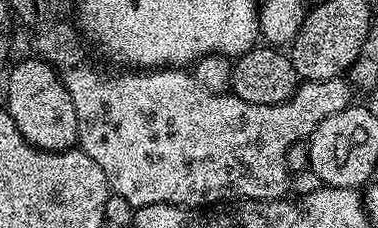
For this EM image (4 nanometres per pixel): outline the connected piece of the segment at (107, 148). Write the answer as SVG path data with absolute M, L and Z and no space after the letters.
M40 18L36 22L36 50L35 53L39 57L43 58L46 62L51 62L53 66L56 67L57 71L62 75L64 80L64 86L70 92L70 100L74 100L74 112L78 116L78 136L76 141L78 143L79 149L86 152L86 156L90 156L90 160L94 160L94 164L98 164L98 168L102 168L102 172L106 172L106 180L108 181L111 193L116 194L124 202L129 202L132 208L137 206L145 206L146 204L170 204L171 206L183 206L185 208L212 208L215 202L220 202L219 204L228 204L233 200L255 200L258 202L270 202L277 198L285 197L290 190L290 173L287 168L287 153L290 152L294 145L297 143L303 143L305 140L311 138L312 133L318 128L318 124L322 124L322 120L326 120L326 116L334 116L334 112L342 112L346 107L353 105L354 98L352 98L352 93L354 93L353 87L349 85L343 77L335 78L334 80L322 80L321 82L306 82L301 81L297 85L296 90L293 92L291 98L282 104L250 104L246 100L237 98L235 94L231 92L225 93L212 93L202 86L196 78L193 77L187 69L184 68L152 68L147 72L124 72L128 74L112 74L109 78L103 78L100 74L95 74L90 67L84 66L84 62L80 59L80 54L76 51L76 34L78 35L78 30L75 25L72 26L68 22L59 22L56 18Z

